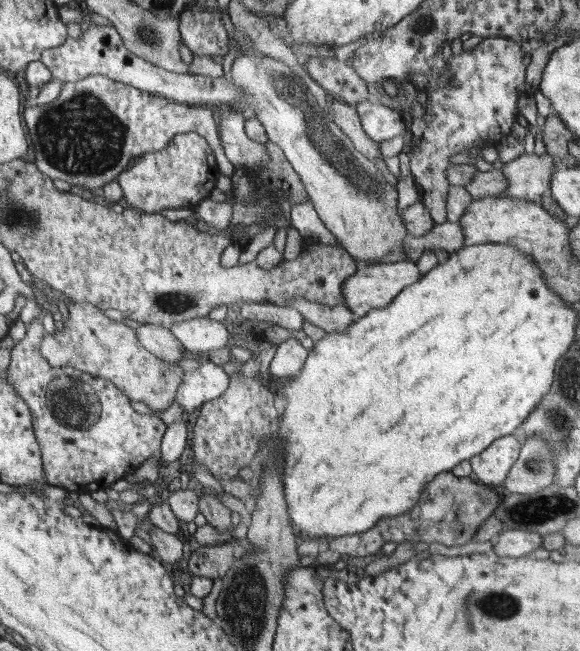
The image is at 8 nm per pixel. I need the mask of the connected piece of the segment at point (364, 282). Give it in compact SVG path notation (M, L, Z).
M399 261L394 263L364 264L354 275L342 281L342 296L344 303L354 316L364 316L370 309L379 309L390 304L398 293L408 285L413 285L422 280L422 274L416 262Z

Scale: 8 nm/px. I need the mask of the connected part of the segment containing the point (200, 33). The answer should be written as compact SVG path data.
M197 3L182 12L179 22L181 40L188 46L194 55L224 56L229 52L229 36L222 22L220 10L214 5L214 10L208 12Z

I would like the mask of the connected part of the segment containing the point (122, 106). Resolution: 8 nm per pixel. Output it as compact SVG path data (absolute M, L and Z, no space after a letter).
M90 74L77 82L65 82L60 94L52 102L41 105L31 103L24 110L26 128L30 134L34 163L38 170L53 180L64 180L71 185L97 188L117 180L118 175L130 164L130 158L144 153L161 151L179 134L196 132L202 135L218 158L218 166L223 175L231 177L234 167L229 164L222 148L221 131L215 112L200 106L191 106L166 99L156 93L148 93L138 87L110 79L109 76Z

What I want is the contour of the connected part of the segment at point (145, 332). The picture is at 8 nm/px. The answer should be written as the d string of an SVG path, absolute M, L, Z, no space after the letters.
M140 323L135 330L138 340L159 359L177 363L183 358L184 346L170 329L152 323Z

